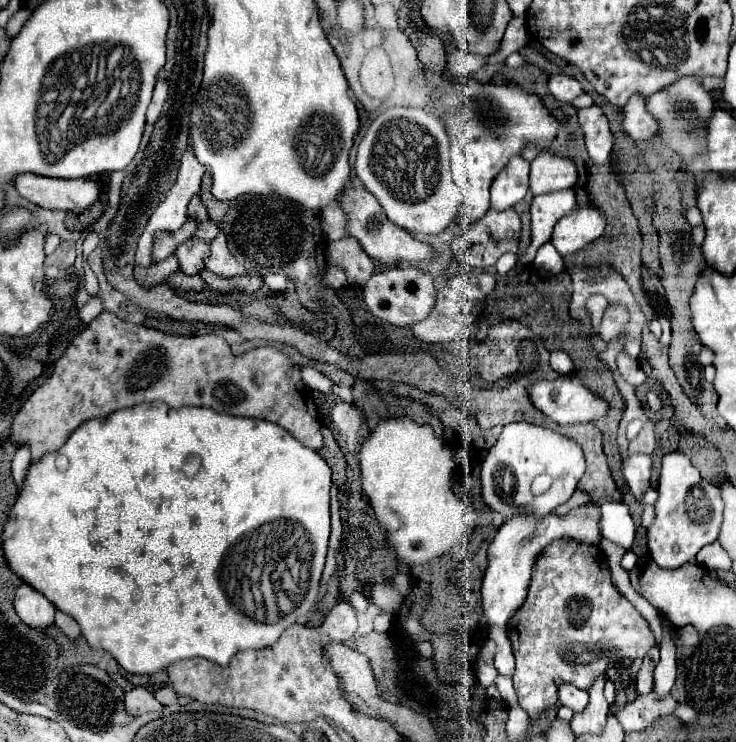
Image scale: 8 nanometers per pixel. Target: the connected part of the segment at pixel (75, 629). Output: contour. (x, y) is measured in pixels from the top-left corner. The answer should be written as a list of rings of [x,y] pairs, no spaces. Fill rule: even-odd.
[[[57,611],[57,613],[55,613],[55,625],[57,625],[67,637],[71,637],[71,639],[79,637],[79,625],[77,625],[77,621],[75,621],[73,617],[65,615],[63,611]]]

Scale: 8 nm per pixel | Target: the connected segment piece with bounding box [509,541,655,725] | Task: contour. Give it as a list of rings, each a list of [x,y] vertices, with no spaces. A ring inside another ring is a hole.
[[[555,541],[541,553],[541,559],[537,559],[537,567],[533,569],[529,595],[521,611],[517,611],[509,621],[509,639],[515,655],[513,685],[519,705],[527,711],[531,725],[539,725],[541,715],[559,703],[557,687],[561,683],[571,683],[587,691],[597,675],[607,673],[611,663],[623,659],[643,659],[655,645],[655,635],[649,623],[613,585],[603,551],[597,545],[581,545],[575,541]]]

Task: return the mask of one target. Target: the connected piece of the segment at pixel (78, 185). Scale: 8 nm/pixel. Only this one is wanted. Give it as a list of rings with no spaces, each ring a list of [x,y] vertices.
[[[21,173],[15,179],[15,189],[33,205],[45,209],[63,209],[71,213],[85,211],[99,199],[99,185],[91,179],[57,179],[33,173]]]

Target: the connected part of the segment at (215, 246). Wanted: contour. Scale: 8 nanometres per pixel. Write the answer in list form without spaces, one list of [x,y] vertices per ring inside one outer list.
[[[219,233],[215,237],[215,241],[211,243],[211,255],[205,259],[205,267],[209,271],[213,271],[219,277],[239,277],[239,275],[247,275],[245,267],[241,267],[235,257],[231,255],[231,251],[227,249],[227,239],[223,233]]]

